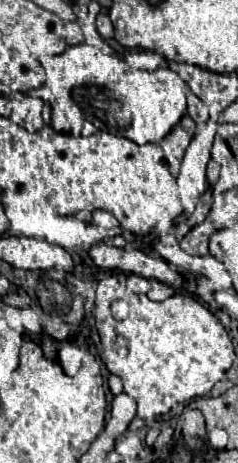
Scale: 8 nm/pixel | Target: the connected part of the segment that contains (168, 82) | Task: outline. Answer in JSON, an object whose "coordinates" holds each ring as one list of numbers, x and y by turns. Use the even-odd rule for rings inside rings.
{"coordinates":[[87,43,67,47,59,55,45,55,41,57,41,65,47,75,45,85,51,89,55,99,71,97,73,101,79,101,89,93,117,93,117,97,129,105,129,113,123,111,121,133,125,133,125,139,131,139,137,145,161,141,181,119,187,107,185,85,171,67,163,67,153,73,131,69,121,57,105,55],[125,125,129,125,129,129,125,129]]}

